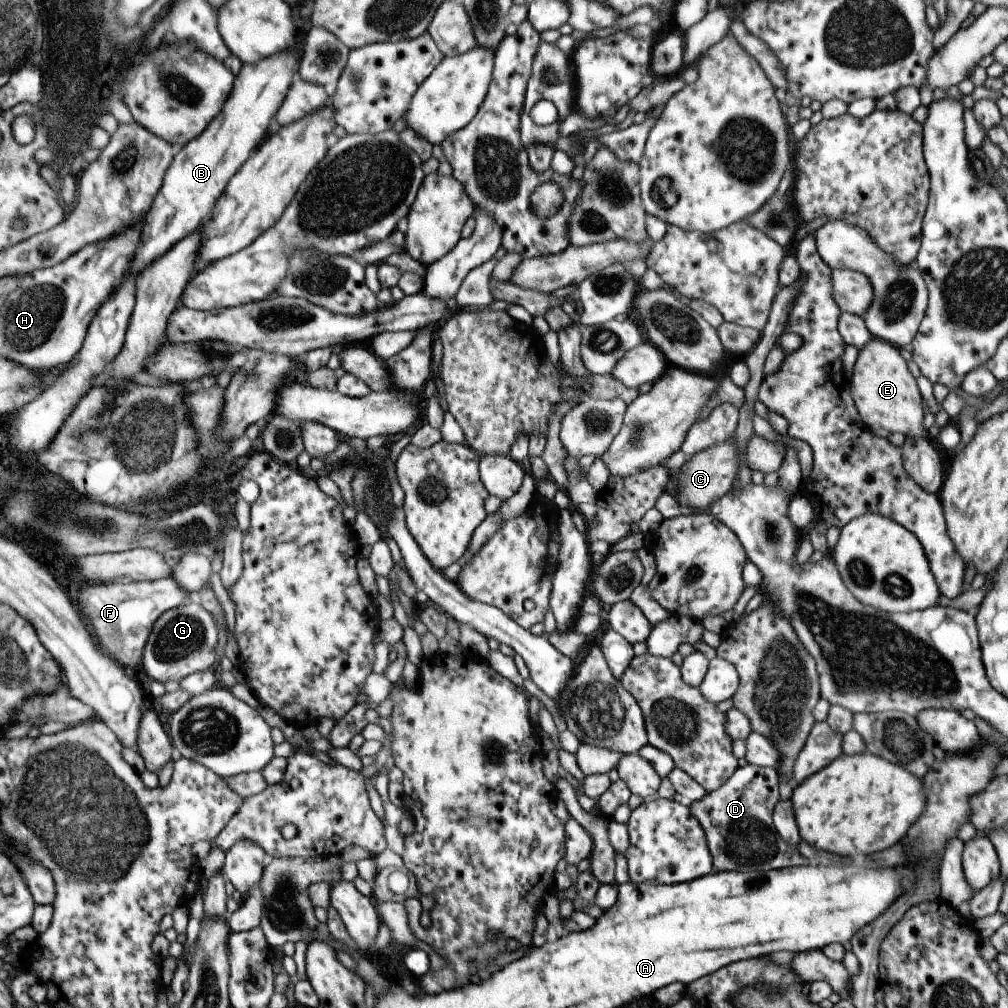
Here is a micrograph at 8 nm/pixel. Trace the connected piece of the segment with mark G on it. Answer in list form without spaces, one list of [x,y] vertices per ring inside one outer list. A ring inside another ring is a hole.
[[[197,600],[167,609],[152,624],[151,632],[142,650],[142,668],[148,679],[158,682],[179,681],[195,671],[213,668],[217,630],[211,614]]]

